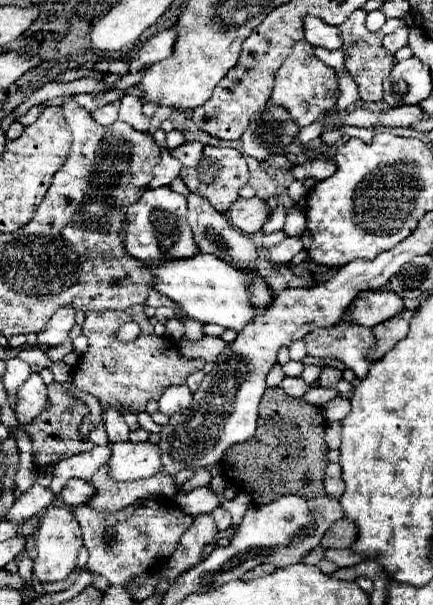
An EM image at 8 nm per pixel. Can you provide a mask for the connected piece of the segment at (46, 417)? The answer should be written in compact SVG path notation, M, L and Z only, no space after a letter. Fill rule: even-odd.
M53 382L49 388L49 400L51 406L47 410L43 410L37 418L33 418L29 424L21 426L23 432L27 432L31 436L33 442L33 462L43 468L47 464L55 464L59 462L59 458L69 458L81 452L89 452L95 444L91 444L89 440L83 440L83 436L79 434L79 424L83 422L83 416L87 416L87 406L81 400L75 400L73 396L69 396L57 382ZM73 404L73 406L69 406ZM69 408L73 408L69 412Z

